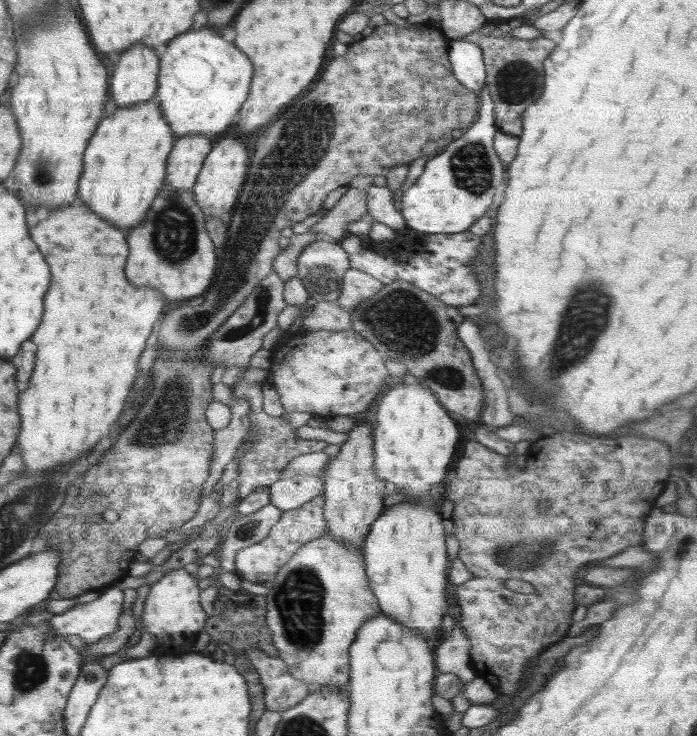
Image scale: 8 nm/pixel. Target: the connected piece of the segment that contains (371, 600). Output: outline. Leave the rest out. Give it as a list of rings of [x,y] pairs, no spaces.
[[[324,532],[320,538],[303,544],[290,560],[275,575],[274,586],[266,597],[266,625],[273,634],[273,643],[279,658],[288,666],[288,672],[296,679],[306,682],[312,690],[322,686],[336,686],[346,689],[349,682],[349,648],[358,628],[376,612],[379,603],[370,589],[363,550],[350,548],[350,544],[336,542],[332,534]]]

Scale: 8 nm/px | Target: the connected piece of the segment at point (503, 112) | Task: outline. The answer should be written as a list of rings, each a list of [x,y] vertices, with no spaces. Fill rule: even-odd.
[[[475,31],[473,34],[466,36],[465,38],[456,38],[460,41],[470,41],[478,44],[482,48],[483,59],[485,64],[486,72],[486,88],[489,89],[489,94],[491,100],[495,104],[496,108],[494,109],[494,124],[498,131],[503,133],[520,136],[522,133],[522,117],[524,110],[528,108],[531,104],[536,103],[536,100],[540,98],[543,94],[543,89],[545,86],[545,72],[543,67],[543,62],[546,60],[546,57],[550,55],[555,47],[555,43],[545,37],[540,37],[532,40],[504,40],[500,38],[497,34],[490,36],[480,36]]]

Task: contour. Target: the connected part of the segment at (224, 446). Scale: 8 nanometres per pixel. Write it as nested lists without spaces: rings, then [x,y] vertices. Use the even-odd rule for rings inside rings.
[[[244,397],[230,405],[232,410],[230,422],[221,429],[216,429],[214,440],[215,456],[209,466],[209,476],[206,483],[200,490],[201,499],[205,498],[222,477],[224,469],[229,464],[241,446],[243,439],[249,432],[250,422],[250,401]]]

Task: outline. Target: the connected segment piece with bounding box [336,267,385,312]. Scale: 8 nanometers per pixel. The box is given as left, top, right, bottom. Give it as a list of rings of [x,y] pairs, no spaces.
[[[350,267],[343,276],[343,288],[336,302],[350,312],[358,303],[374,298],[384,286],[384,282],[371,274]]]

